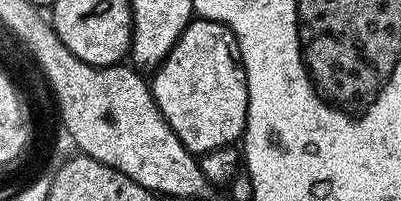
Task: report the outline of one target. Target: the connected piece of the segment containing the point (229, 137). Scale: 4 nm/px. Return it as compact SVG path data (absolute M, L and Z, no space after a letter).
M199 17L193 18L192 22L189 23L188 28L181 33L176 44L170 49L170 53L165 57L163 63L155 68L153 75L156 76L151 76L150 86L152 88L154 101L158 105L162 117L170 125L170 129L174 129L174 133L178 137L180 144L182 144L186 150L191 151L193 155L199 157L205 155L207 151L213 151L219 147L233 146L233 144L243 136L244 126L248 124L248 78L244 72L244 66L240 64L238 41L234 37L232 30L229 29L225 23L215 23L209 19L201 19Z

